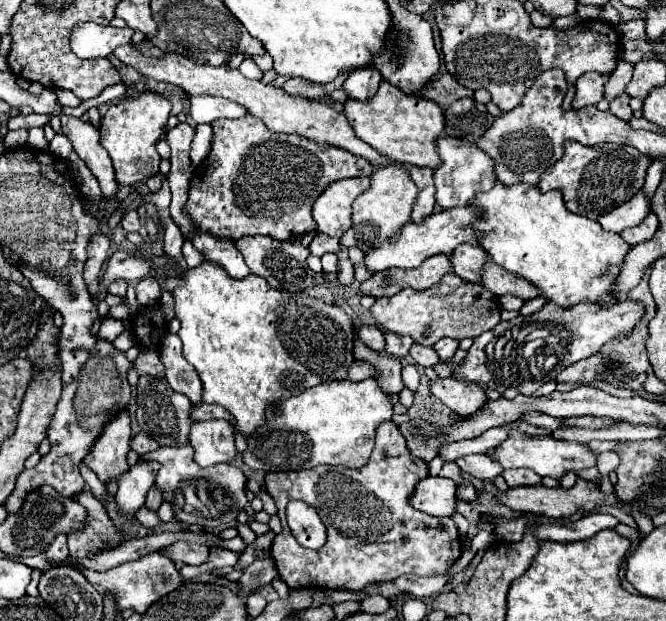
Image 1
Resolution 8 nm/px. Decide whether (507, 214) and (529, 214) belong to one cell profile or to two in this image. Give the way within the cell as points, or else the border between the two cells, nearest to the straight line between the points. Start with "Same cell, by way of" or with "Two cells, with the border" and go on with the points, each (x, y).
Same cell, by way of (518, 214)

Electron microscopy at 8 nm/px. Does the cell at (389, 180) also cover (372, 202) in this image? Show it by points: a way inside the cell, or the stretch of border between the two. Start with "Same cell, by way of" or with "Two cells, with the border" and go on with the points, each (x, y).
Same cell, by way of (377, 196)

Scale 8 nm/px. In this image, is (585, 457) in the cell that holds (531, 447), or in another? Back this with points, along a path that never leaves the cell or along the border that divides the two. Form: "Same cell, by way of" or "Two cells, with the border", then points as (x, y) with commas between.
Same cell, by way of (542, 450)

